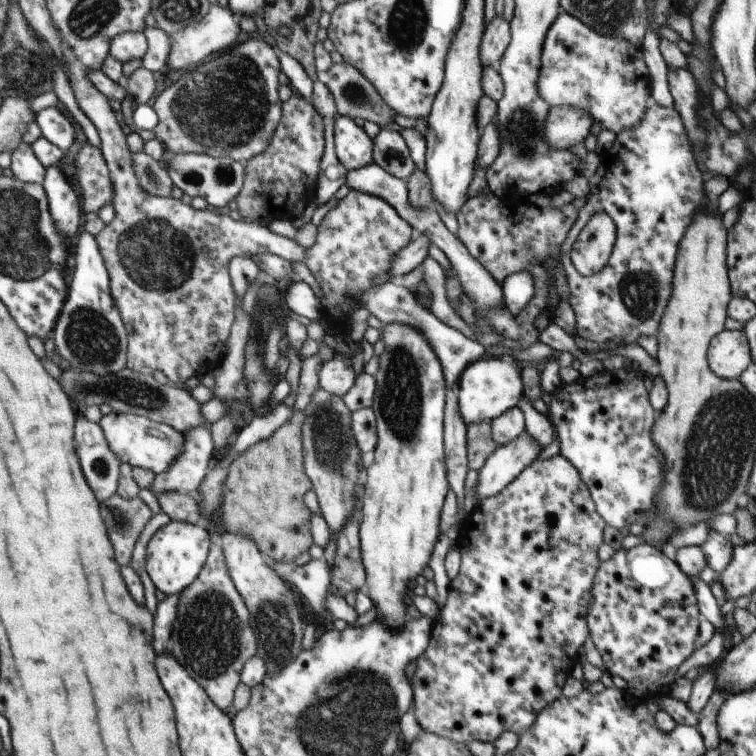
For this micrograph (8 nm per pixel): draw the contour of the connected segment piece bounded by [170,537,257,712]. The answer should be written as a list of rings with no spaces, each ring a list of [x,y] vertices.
[[[217,537],[209,547],[208,561],[198,574],[197,581],[180,596],[170,638],[172,654],[178,662],[182,662],[182,666],[186,666],[186,670],[190,670],[190,676],[208,692],[217,708],[232,712],[244,664],[257,652],[257,639],[250,627],[248,608],[226,569]]]

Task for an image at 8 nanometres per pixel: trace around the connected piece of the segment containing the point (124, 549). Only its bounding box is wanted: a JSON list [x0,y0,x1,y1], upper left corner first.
[102,493,153,566]

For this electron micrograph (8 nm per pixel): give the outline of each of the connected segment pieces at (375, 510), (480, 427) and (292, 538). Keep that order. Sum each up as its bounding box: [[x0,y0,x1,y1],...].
[[359,323,449,629],[467,421,497,471],[223,410,313,563]]

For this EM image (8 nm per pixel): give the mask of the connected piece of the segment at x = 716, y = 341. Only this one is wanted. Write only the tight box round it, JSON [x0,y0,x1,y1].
[707,329,752,379]

